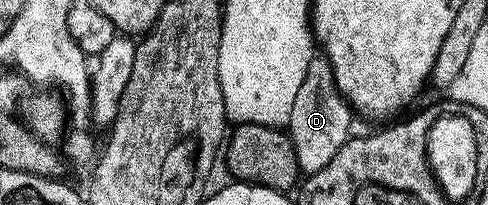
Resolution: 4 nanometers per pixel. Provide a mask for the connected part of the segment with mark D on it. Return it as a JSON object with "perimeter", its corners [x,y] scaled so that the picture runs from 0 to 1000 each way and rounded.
{"perimeter":[[[650,273],[633,312],[633,356],[625,371],[615,444],[609,449],[609,488],[600,488],[596,580],[586,605],[615,834],[623,854],[635,859],[658,839],[658,820],[666,820],[666,800],[674,800],[674,780],[691,761],[695,727],[721,668],[719,571],[723,541],[711,483],[686,420],[678,317],[670,307],[668,283]]]}

